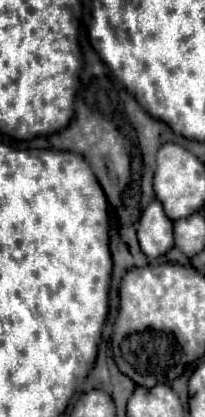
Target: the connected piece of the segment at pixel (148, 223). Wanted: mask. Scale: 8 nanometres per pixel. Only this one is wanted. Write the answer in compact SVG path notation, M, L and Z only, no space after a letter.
M152 201L144 209L138 225L138 241L148 257L162 257L174 247L172 221L164 215L160 201Z

